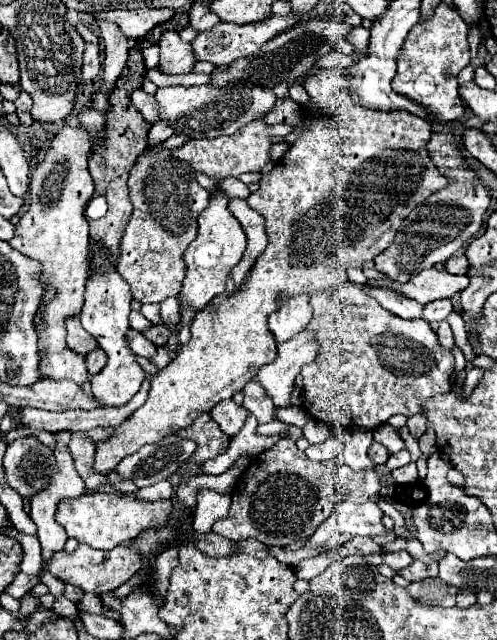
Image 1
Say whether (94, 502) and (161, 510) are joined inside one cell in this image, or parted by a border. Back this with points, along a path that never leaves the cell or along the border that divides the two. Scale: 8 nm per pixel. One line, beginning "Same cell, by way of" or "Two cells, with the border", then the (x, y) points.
Same cell, by way of (128, 514)

